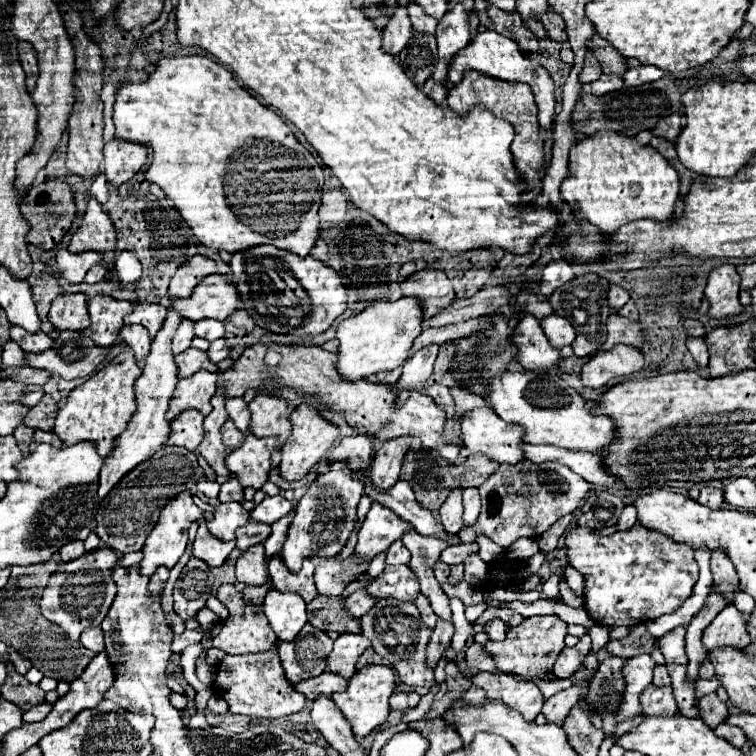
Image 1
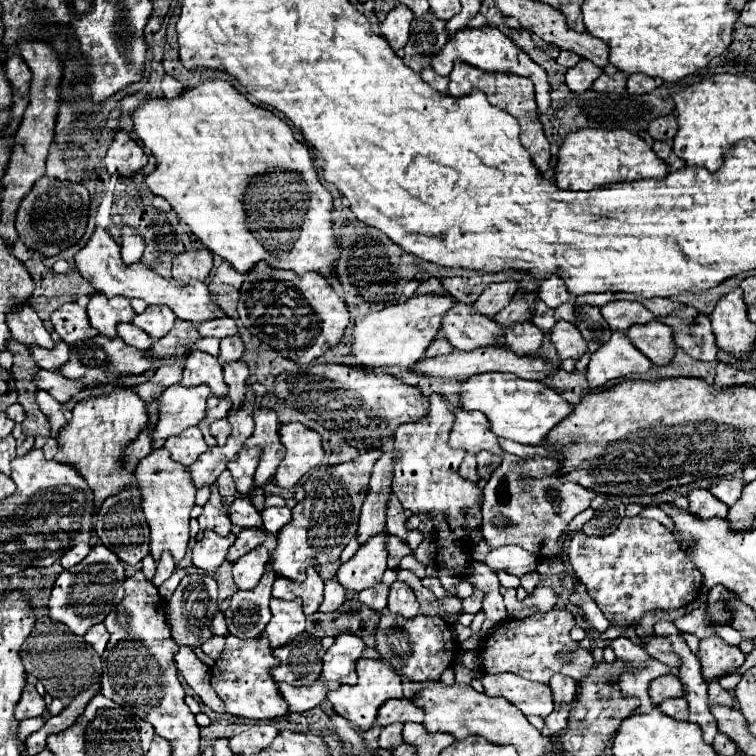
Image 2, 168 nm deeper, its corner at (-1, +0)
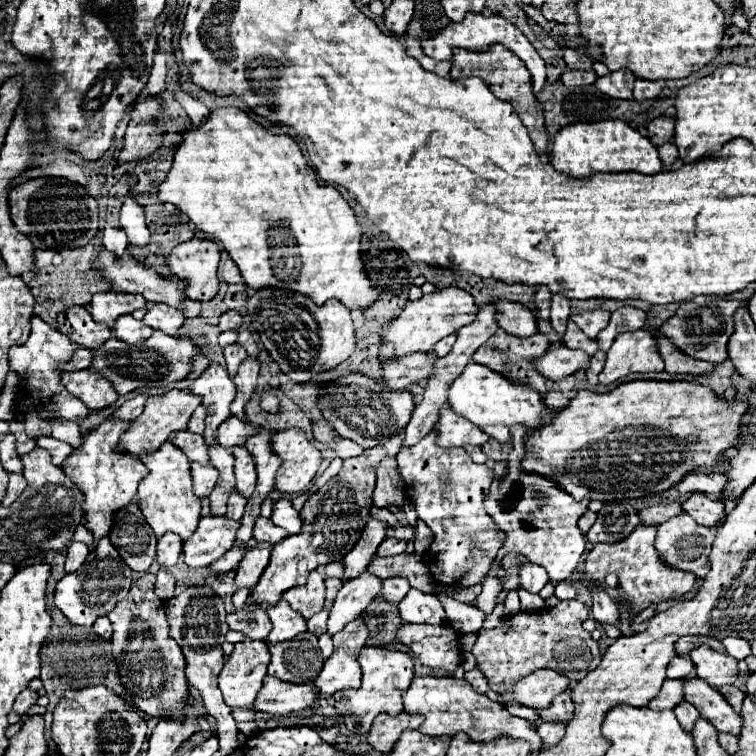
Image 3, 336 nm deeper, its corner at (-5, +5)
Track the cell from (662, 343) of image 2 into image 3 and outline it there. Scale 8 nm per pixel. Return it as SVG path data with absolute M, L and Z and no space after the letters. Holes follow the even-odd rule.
M658 331L656 333L656 341L658 341L658 349L660 349L660 355L666 363L664 371L668 373L690 373L690 375L706 375L706 373L712 373L716 369L714 363L708 363L708 361L696 361L688 355L684 355L680 349L676 349L672 343L668 343L668 339L664 335L660 335Z

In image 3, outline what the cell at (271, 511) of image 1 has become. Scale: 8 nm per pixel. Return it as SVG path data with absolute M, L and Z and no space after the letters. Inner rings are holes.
M280 499L274 503L274 513L272 513L272 523L278 527L284 527L290 535L300 533L302 529L302 519L300 513L292 507L288 499Z

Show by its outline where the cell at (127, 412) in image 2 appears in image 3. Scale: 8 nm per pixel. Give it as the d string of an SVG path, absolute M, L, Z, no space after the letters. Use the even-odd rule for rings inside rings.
M108 417L96 431L90 431L82 439L82 447L76 449L66 461L64 461L64 473L80 487L84 493L84 519L86 519L86 529L94 537L94 547L96 543L106 537L112 529L112 517L116 511L128 507L136 499L136 489L138 483L148 475L148 469L140 461L138 455L126 455L126 453L114 453L120 435L128 429L130 423L124 421L114 421Z

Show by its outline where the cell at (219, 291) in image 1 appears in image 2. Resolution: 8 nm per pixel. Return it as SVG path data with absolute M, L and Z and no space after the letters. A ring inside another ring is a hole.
M100 226L94 230L94 234L86 242L86 246L82 250L78 250L74 260L76 260L78 272L96 288L96 292L104 292L108 298L126 296L126 298L142 298L146 304L164 304L178 318L190 320L194 324L202 324L204 320L214 320L216 314L220 312L216 296L210 292L208 284L204 284L204 282L196 280L196 282L190 282L188 286L180 288L180 284L176 280L166 280L142 264L132 264L132 266L122 264L120 246L114 242L110 232Z

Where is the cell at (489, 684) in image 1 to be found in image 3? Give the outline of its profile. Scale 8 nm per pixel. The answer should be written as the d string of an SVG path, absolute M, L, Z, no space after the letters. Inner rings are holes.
M540 669L520 679L510 693L500 695L504 701L518 701L532 709L546 709L552 699L564 693L572 681L552 669Z

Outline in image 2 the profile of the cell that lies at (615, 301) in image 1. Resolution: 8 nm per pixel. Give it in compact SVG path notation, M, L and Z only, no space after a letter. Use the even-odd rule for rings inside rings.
M598 292L598 294L582 294L580 296L580 304L588 302L588 304L594 304L594 306L604 306L608 304L610 300L614 300L614 292Z

